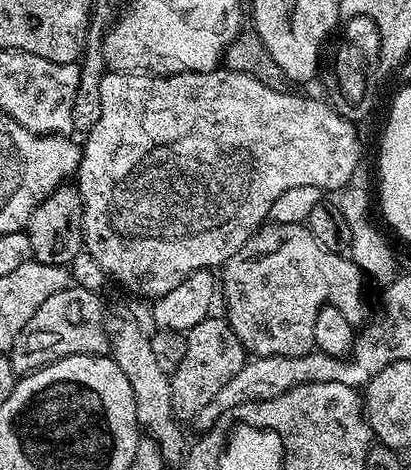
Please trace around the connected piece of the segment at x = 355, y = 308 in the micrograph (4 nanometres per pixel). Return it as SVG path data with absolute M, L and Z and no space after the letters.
M312 230L305 235L295 235L283 249L280 270L290 271L297 279L284 277L280 282L272 279L253 283L253 289L247 291L247 303L237 301L233 303L235 307L223 307L224 318L250 356L299 357L314 350L315 317L319 317L319 311L325 306L340 309L343 317L355 327L368 320L366 276L352 258L343 255L321 245Z

